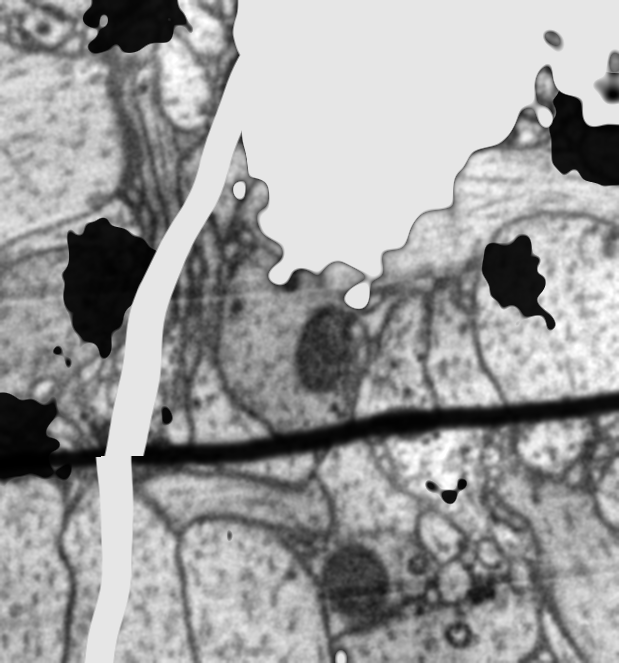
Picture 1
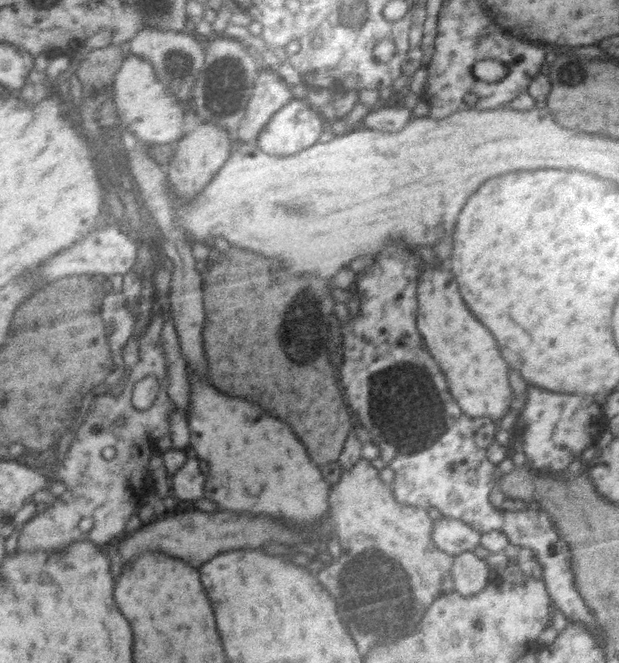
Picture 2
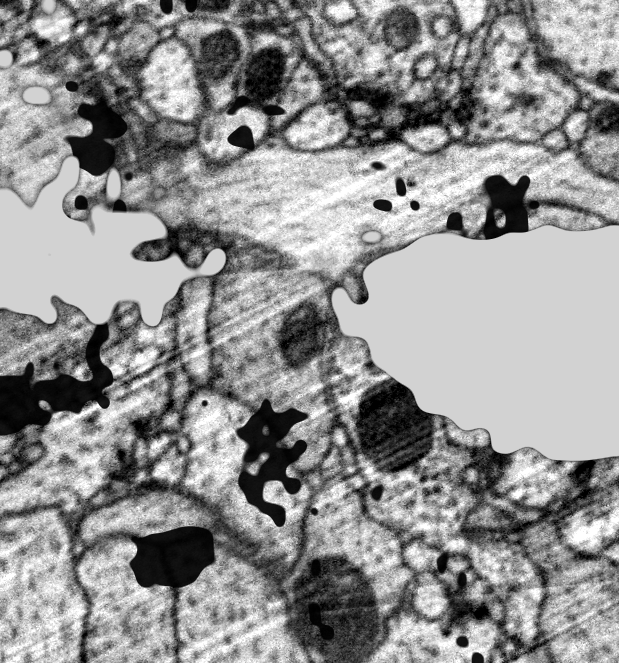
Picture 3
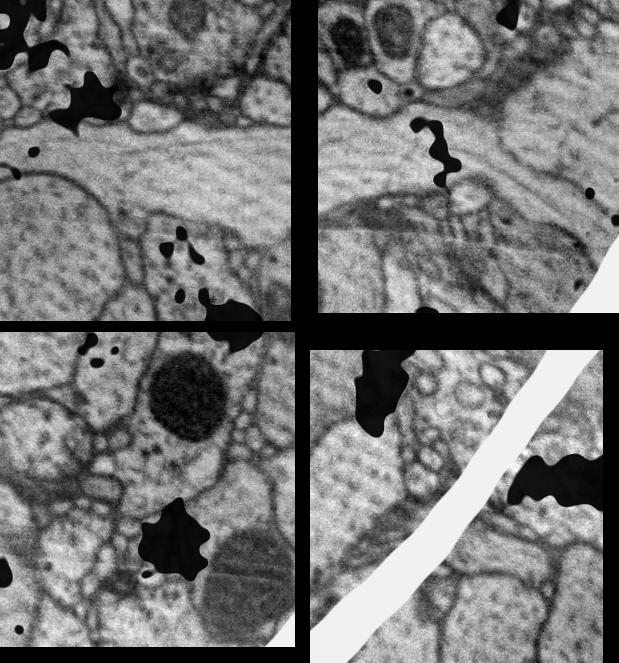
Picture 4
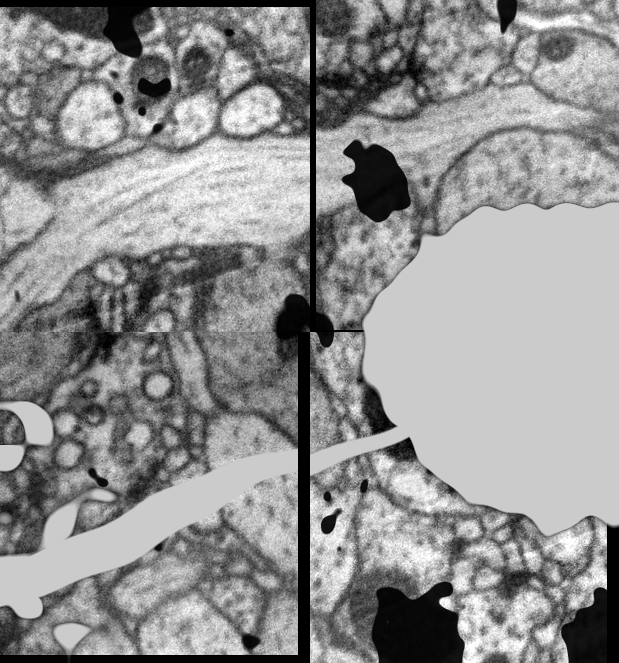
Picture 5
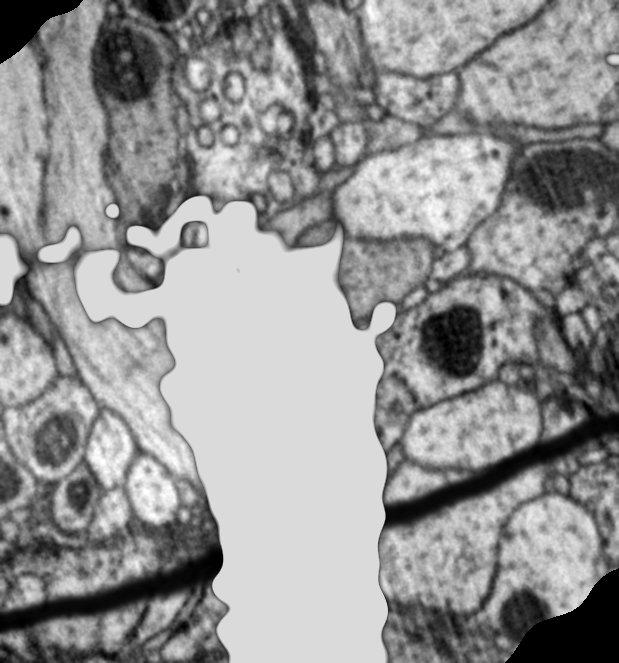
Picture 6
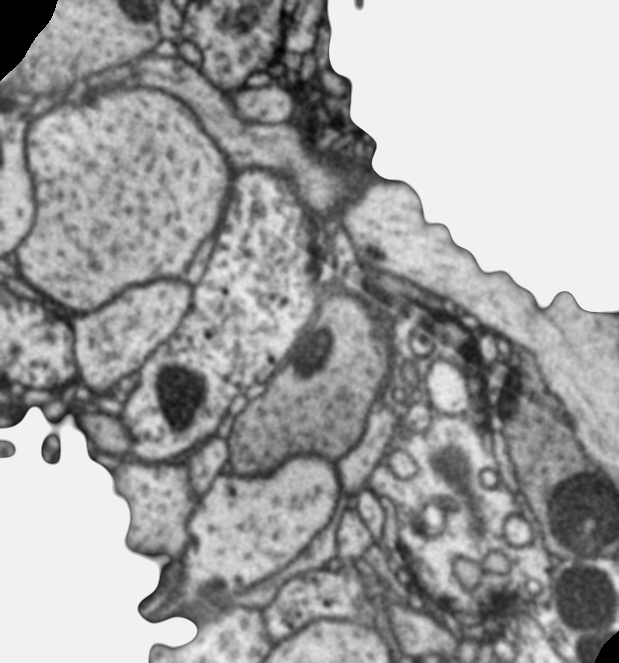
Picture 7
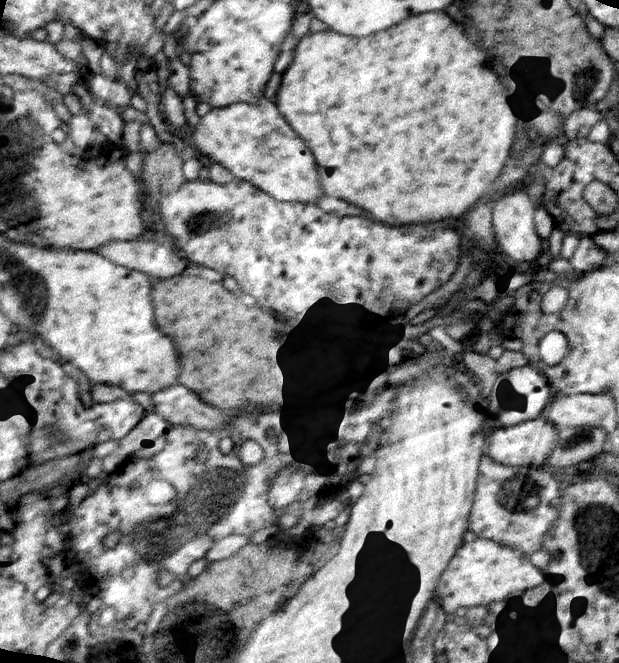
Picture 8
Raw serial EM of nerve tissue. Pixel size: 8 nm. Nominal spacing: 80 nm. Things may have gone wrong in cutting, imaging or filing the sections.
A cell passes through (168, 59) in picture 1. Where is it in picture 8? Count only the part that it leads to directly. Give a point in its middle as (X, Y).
(480, 573)

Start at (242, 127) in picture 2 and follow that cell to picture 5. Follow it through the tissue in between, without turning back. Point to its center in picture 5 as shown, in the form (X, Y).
(235, 71)

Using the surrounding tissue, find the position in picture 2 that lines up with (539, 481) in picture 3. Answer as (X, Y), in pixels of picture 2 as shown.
(559, 444)

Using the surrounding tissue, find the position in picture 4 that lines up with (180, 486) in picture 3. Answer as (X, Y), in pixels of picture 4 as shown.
(409, 494)

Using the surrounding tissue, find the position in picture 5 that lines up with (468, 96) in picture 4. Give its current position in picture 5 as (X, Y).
(88, 161)

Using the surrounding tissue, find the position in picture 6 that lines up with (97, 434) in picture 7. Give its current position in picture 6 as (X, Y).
(550, 334)

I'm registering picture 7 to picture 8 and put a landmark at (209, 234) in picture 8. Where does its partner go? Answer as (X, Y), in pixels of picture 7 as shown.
(192, 407)

